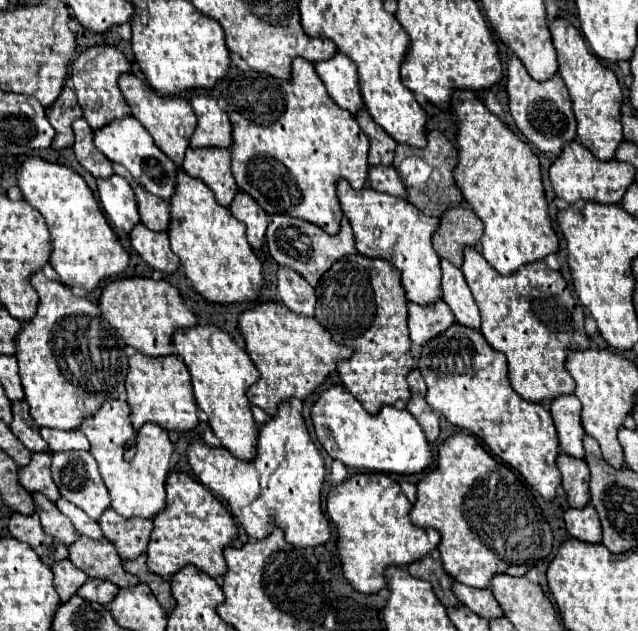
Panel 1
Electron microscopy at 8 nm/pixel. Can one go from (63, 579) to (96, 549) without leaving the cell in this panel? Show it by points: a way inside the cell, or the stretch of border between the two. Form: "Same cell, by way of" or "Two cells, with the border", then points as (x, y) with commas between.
Two cells, with the border (69, 559), (70, 562), (74, 564), (74, 566), (77, 566), (78, 568), (80, 568), (80, 570), (86, 572), (86, 574), (89, 577)

